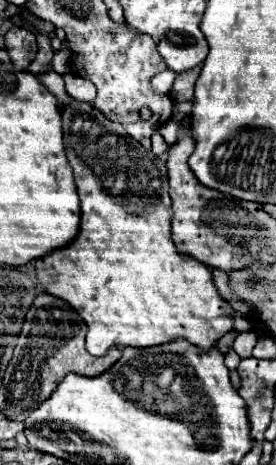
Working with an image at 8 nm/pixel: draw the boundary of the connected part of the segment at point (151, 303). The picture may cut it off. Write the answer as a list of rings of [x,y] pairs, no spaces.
[[[70,96],[68,104],[60,104],[60,116],[66,158],[74,170],[80,196],[82,220],[76,238],[68,246],[56,248],[34,262],[40,288],[66,300],[82,316],[88,326],[86,350],[94,356],[102,356],[114,344],[152,346],[176,336],[188,338],[192,344],[208,350],[218,338],[232,330],[230,316],[234,310],[226,308],[210,270],[196,258],[180,254],[172,242],[166,164],[128,136],[122,124],[106,118],[90,102],[80,102]]]

